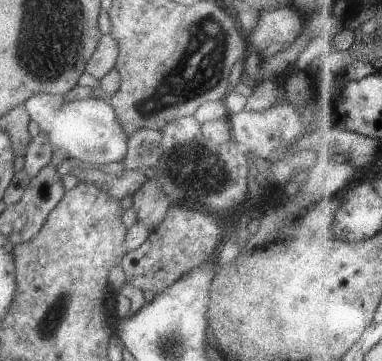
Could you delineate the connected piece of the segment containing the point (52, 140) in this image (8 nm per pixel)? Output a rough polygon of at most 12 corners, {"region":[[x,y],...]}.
{"region":[[33,94],[23,106],[56,150],[122,162],[128,136],[108,100]]}

